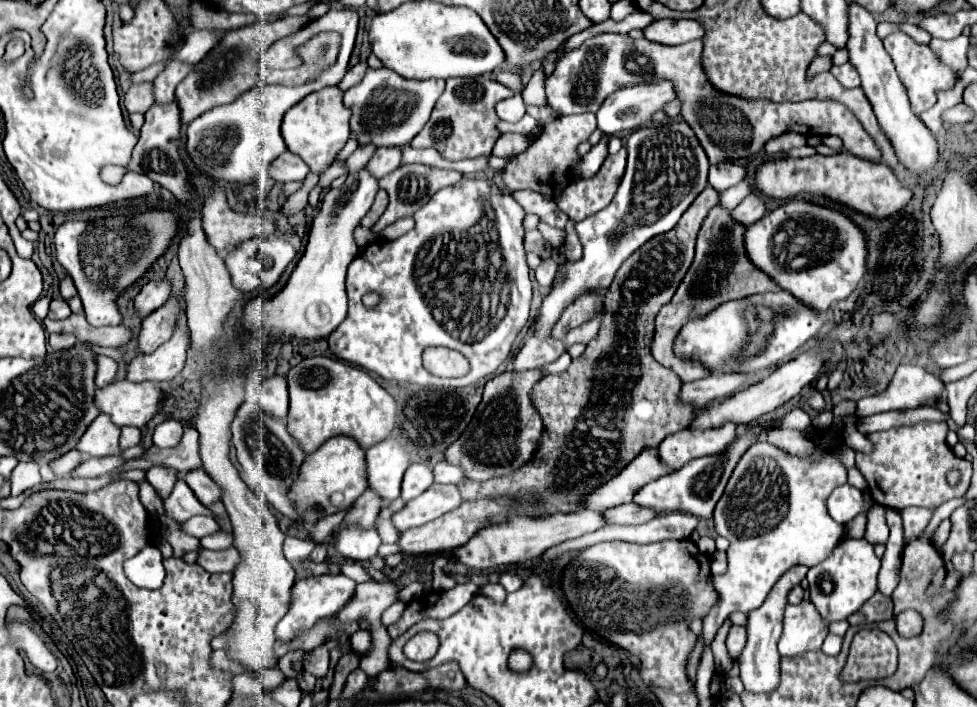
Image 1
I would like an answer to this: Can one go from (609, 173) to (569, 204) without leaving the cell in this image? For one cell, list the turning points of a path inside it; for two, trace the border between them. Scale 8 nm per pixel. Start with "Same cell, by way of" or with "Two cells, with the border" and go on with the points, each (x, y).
Same cell, by way of (603, 203), (588, 208)

